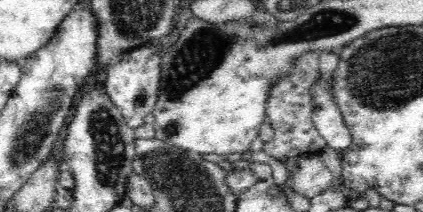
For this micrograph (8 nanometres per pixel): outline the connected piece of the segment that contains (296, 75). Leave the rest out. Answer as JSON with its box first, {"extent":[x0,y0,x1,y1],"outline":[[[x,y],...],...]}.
{"extent":[262,53,328,189],"outline":[[[306,53],[298,67],[293,69],[289,79],[279,81],[277,85],[273,85],[269,91],[269,99],[267,99],[267,122],[270,123],[274,129],[274,137],[271,141],[265,142],[262,147],[262,153],[277,159],[287,175],[285,185],[289,189],[293,189],[293,171],[299,165],[301,157],[319,154],[324,149],[327,149],[328,143],[325,138],[321,136],[319,130],[315,127],[313,122],[313,95],[311,89],[317,81],[321,81],[320,57],[317,53]]]}

